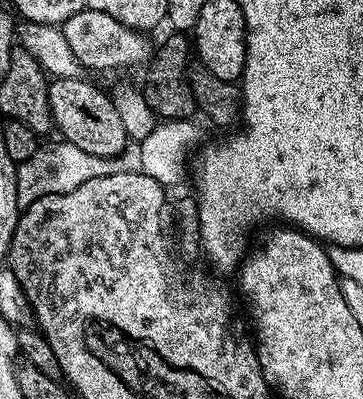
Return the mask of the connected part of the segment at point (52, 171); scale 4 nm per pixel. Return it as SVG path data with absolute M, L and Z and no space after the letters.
M60 139L57 142L57 145L41 144L30 159L16 165L16 194L22 207L46 195L74 191L74 187L82 187L82 183L90 179L102 179L102 175L138 173L142 167L142 151L136 143L129 143L119 157L99 157L90 155L90 151L82 151L82 147L74 147L74 143L69 141Z

